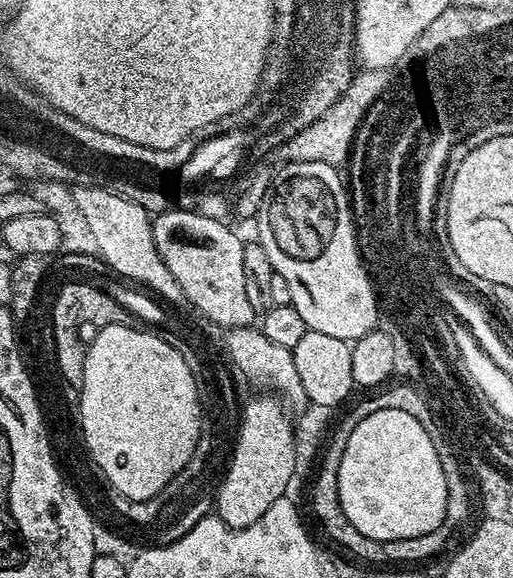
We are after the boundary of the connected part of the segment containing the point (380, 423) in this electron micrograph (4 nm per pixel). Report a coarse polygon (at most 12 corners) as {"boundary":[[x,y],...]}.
{"boundary":[[385,408],[353,428],[341,508],[361,536],[405,540],[445,520],[433,441]]}

